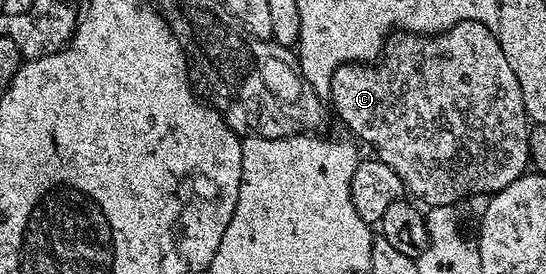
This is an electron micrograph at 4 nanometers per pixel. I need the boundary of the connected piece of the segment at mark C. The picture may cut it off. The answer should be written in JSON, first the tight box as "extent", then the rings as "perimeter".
{"extent":[328,21,530,208],"perimeter":[[[464,21],[449,28],[448,31],[432,36],[411,33],[393,34],[385,43],[382,58],[379,61],[373,62],[371,65],[367,63],[347,63],[337,69],[330,81],[328,95],[330,96],[331,110],[332,107],[336,110],[337,117],[357,135],[355,138],[361,144],[363,144],[362,142],[369,143],[376,150],[373,151],[375,158],[382,160],[386,165],[390,165],[390,169],[394,169],[394,173],[398,173],[398,177],[404,182],[405,192],[413,200],[419,201],[421,204],[426,203],[424,205],[429,208],[450,205],[476,194],[491,197],[497,191],[506,189],[506,185],[510,185],[518,176],[529,170],[528,132],[530,130],[530,120],[522,97],[522,85],[518,85],[518,77],[514,73],[514,69],[510,69],[508,58],[502,53],[502,47],[496,39],[495,32],[482,23]]]}

